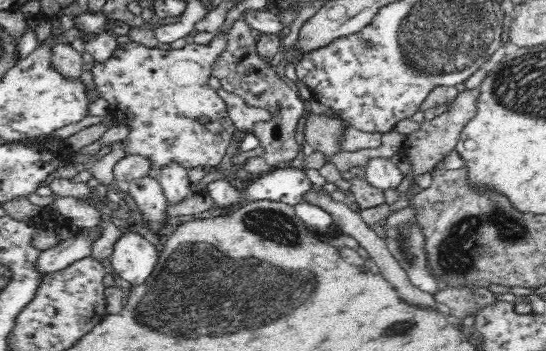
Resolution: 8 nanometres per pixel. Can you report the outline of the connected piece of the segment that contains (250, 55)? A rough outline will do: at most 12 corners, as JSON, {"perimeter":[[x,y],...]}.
{"perimeter":[[243,18],[212,65],[221,88],[272,114],[252,177],[295,163],[304,101],[256,50]]}

